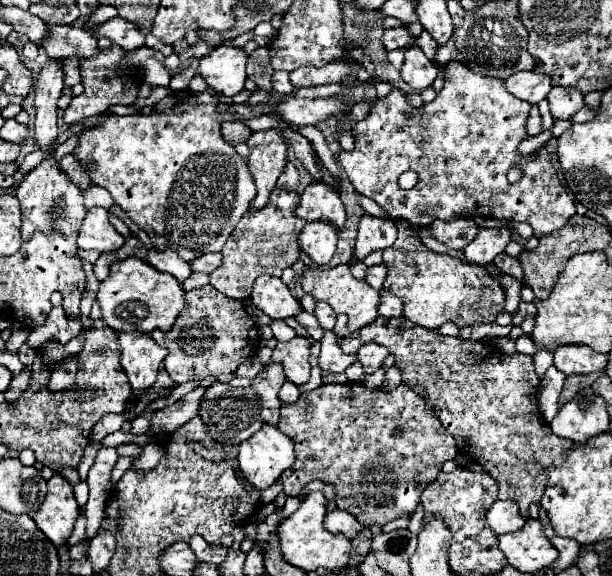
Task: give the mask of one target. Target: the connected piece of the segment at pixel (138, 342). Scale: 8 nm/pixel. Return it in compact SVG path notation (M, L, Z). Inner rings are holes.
M140 332L120 334L118 342L122 348L120 362L134 394L146 392L148 388L154 386L168 350L164 346L158 346L148 334Z

